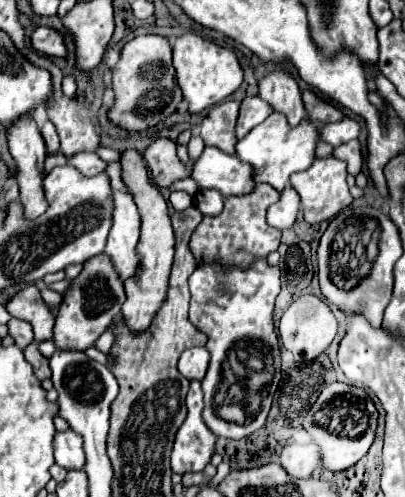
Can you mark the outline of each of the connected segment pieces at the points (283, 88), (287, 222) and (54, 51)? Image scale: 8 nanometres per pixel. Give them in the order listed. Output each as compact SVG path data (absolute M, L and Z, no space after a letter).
M286 70L268 74L258 84L258 96L270 104L272 112L284 114L290 126L298 126L306 118L298 84Z
M286 186L280 192L280 200L268 208L266 218L268 218L270 226L284 230L284 228L294 226L298 212L300 212L300 196L294 192L292 186Z
M40 26L32 34L32 46L34 46L34 50L38 50L40 54L46 54L46 56L66 56L64 36L50 26Z

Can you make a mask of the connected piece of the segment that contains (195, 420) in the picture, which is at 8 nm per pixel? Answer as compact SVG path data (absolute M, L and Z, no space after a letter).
M198 380L190 382L190 392L186 396L188 416L180 426L174 448L172 448L172 472L186 474L186 472L202 472L214 454L216 436L206 428L202 420L202 388Z

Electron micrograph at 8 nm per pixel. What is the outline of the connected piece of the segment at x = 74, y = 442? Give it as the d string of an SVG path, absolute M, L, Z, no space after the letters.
M58 432L54 440L54 456L56 464L60 464L66 470L82 470L84 468L84 448L82 448L82 438L72 432Z

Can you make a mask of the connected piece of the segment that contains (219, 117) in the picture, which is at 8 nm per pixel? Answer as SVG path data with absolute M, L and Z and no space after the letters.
M232 100L226 104L214 106L208 116L202 120L202 140L206 146L216 146L226 154L234 154L236 146L236 136L234 136L234 126L238 118L238 108L240 102Z

